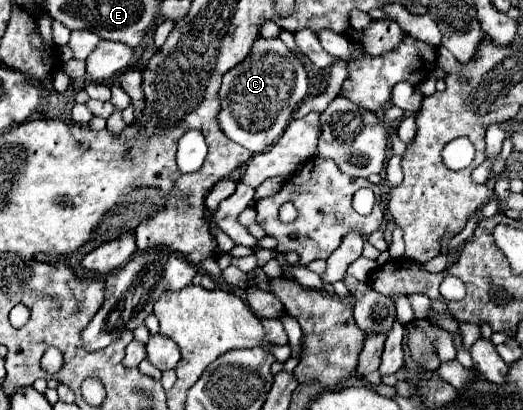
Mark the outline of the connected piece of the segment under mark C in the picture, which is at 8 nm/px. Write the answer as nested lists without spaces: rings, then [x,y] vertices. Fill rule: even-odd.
[[[278,37],[276,39],[256,39],[248,57],[232,67],[220,87],[220,111],[218,125],[222,133],[250,149],[252,153],[262,153],[272,147],[278,137],[282,137],[286,125],[292,121],[292,113],[304,101],[308,93],[308,73],[300,57],[290,51]]]

